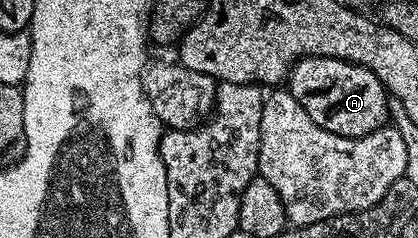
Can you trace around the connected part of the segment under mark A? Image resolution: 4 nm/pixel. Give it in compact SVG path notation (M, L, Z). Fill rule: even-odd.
M305 56L294 64L287 77L287 91L307 110L307 118L331 134L359 138L386 127L391 96L379 78L361 64L330 56Z

